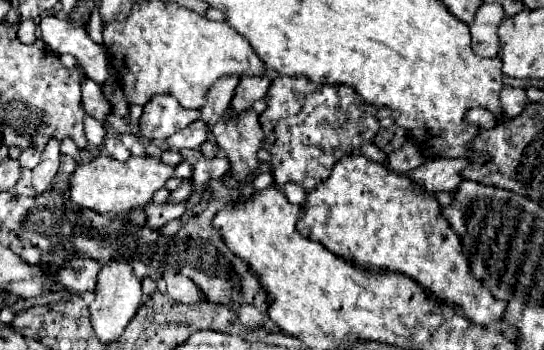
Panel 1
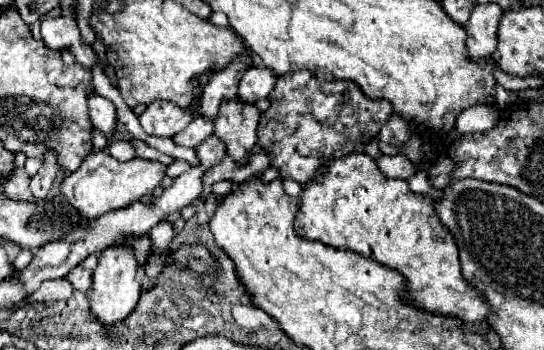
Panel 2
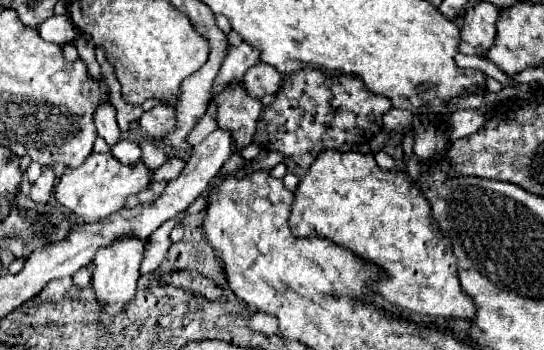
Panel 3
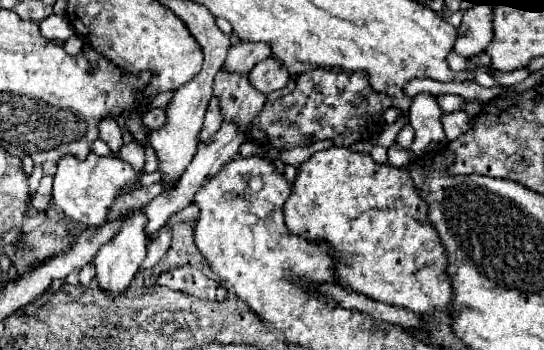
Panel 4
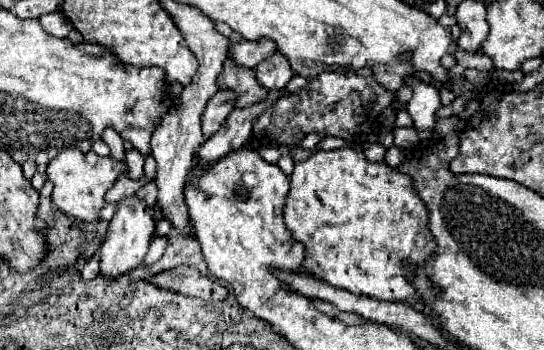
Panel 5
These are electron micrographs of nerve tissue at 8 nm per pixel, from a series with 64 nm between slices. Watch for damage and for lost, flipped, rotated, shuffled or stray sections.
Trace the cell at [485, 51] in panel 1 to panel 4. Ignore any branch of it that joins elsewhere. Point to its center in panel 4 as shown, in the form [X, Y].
[475, 35]

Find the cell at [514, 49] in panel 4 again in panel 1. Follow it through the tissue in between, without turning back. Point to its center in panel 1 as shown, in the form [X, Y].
[537, 43]

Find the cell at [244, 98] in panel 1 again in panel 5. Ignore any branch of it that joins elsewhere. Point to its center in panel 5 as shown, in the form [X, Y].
[274, 74]

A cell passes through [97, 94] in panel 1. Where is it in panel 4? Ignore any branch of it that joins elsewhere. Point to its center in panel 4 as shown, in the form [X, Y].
[110, 132]

